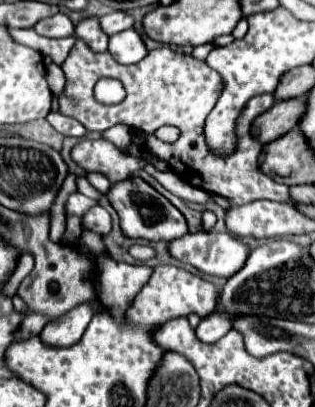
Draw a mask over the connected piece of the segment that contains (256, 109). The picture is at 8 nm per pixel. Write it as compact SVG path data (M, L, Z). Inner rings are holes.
M76 39L76 45L68 53L68 59L62 63L62 71L66 75L66 91L60 97L60 113L78 119L88 131L106 131L116 123L126 123L130 127L142 129L148 135L146 147L154 155L164 159L176 175L190 183L192 173L198 173L202 177L202 189L228 197L232 205L244 205L258 199L290 199L286 185L276 183L260 171L258 155L262 151L262 145L250 135L252 121L274 105L272 95L256 95L246 103L244 111L236 119L236 149L234 153L222 157L212 153L204 135L204 121L222 91L222 79L204 61L198 61L192 55L176 53L168 47L160 47L150 51L142 61L134 65L120 65L108 51L94 53L86 47L84 41ZM102 77L118 79L124 85L126 99L122 103L104 105L94 99L92 89ZM164 125L172 125L180 131L180 137L174 143L166 143L154 135L154 131Z

